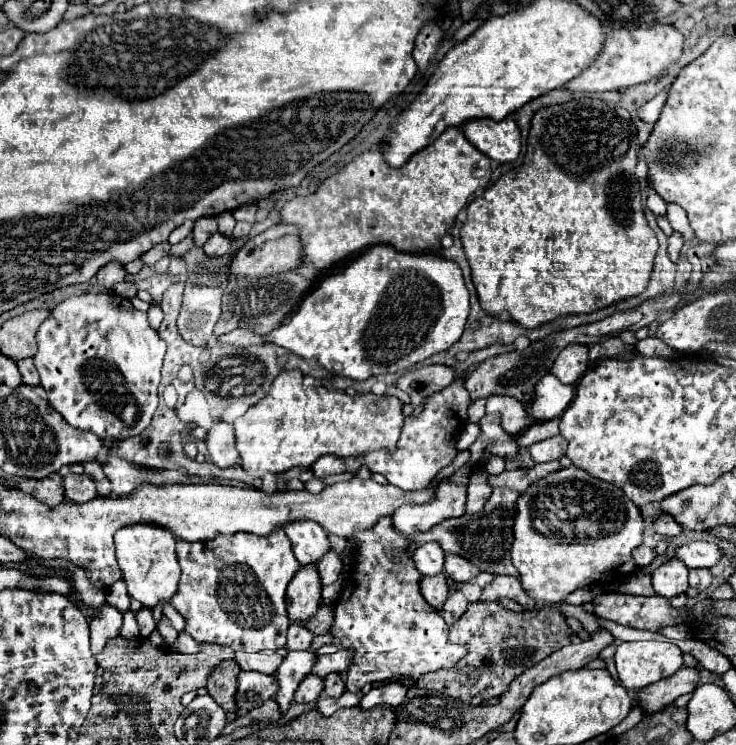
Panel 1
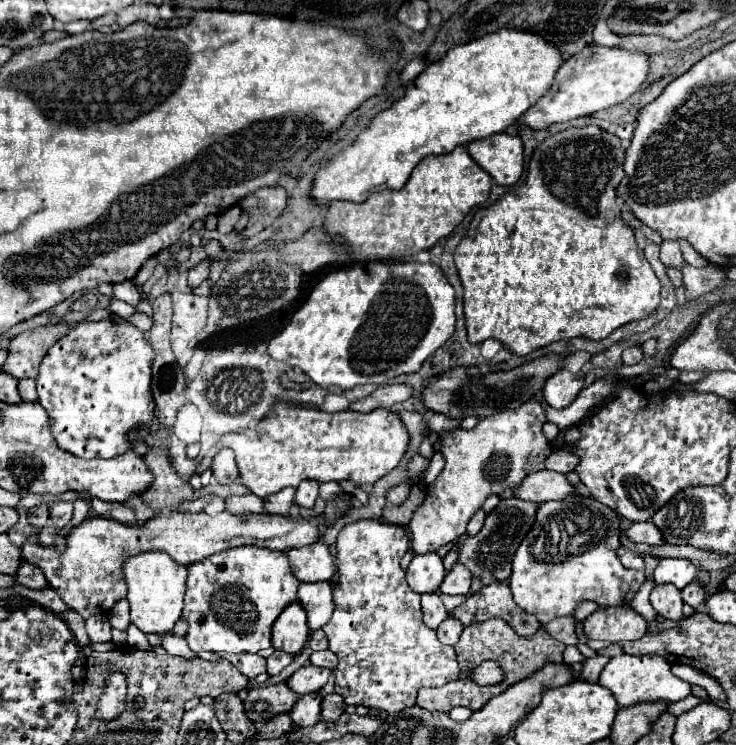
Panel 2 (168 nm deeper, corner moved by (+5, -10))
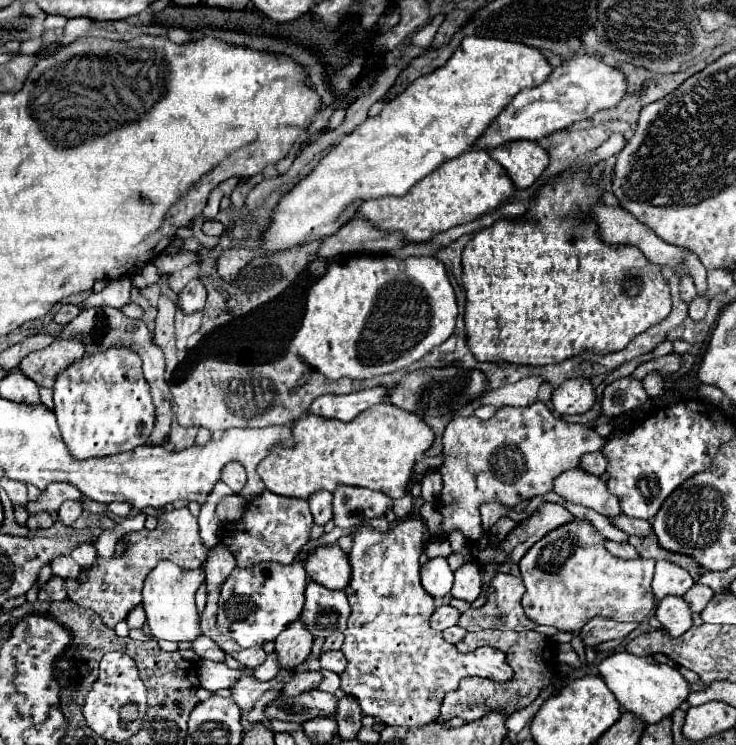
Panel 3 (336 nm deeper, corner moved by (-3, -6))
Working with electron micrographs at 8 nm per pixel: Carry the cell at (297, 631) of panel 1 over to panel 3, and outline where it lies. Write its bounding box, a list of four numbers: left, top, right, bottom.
[254,652,280,680]

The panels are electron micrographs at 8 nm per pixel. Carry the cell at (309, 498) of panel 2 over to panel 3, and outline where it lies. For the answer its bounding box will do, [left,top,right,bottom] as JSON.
[308,492,332,526]

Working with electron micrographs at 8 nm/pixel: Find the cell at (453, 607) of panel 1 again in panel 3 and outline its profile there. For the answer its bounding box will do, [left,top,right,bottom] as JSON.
[442,626,466,644]

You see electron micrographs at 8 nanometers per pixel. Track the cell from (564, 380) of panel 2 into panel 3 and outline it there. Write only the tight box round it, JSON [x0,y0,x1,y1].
[552,380,596,414]

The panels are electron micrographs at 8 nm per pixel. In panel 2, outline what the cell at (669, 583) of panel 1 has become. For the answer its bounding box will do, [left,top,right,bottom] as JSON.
[650,584,682,620]

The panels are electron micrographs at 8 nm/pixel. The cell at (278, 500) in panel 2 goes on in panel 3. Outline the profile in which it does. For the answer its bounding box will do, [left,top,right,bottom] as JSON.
[226,490,314,568]

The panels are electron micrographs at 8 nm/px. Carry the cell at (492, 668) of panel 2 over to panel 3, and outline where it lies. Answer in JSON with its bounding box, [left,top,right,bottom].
[340,518,514,728]

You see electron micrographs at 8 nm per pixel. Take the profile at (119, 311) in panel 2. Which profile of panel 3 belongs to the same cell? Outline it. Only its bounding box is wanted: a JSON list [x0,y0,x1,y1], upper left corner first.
[84,276,132,308]

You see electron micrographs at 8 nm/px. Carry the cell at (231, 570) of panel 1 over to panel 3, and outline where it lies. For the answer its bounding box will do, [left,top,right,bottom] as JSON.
[216,562,308,648]

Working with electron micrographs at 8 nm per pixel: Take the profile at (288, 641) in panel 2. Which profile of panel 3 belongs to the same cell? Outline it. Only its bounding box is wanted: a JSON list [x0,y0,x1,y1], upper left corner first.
[274,620,314,668]

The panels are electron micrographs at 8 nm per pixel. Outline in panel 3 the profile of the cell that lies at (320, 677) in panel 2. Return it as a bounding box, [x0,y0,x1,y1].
[282,670,322,696]

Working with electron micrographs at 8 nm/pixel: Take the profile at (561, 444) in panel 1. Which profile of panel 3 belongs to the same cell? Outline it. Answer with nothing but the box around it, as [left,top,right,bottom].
[578,452,606,476]

